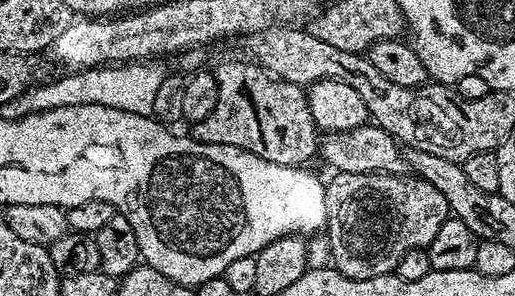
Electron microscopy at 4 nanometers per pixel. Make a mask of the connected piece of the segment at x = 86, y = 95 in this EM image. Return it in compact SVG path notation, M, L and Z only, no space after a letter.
M151 60L129 61L126 64L106 64L95 69L80 70L68 73L59 86L51 90L37 103L38 109L52 110L54 106L76 106L77 104L101 104L105 108L117 108L134 114L153 115L153 99L157 96L157 88L161 88L161 80L165 70Z

